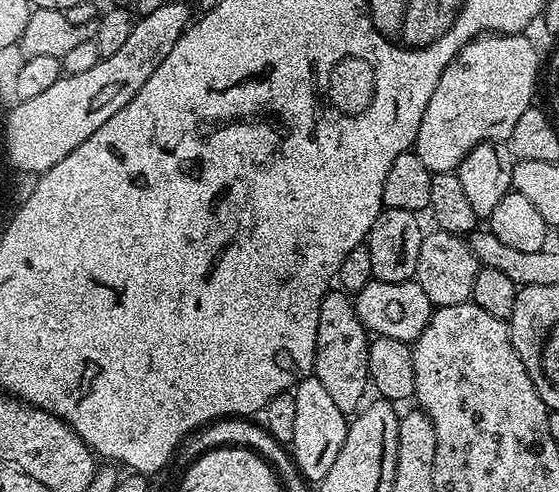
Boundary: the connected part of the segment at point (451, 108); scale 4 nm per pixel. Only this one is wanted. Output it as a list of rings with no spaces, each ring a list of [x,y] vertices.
[[[488,34],[470,40],[442,72],[413,145],[417,158],[432,174],[455,172],[473,146],[505,142],[513,134],[517,118],[532,107],[539,56],[527,38],[523,34]]]

